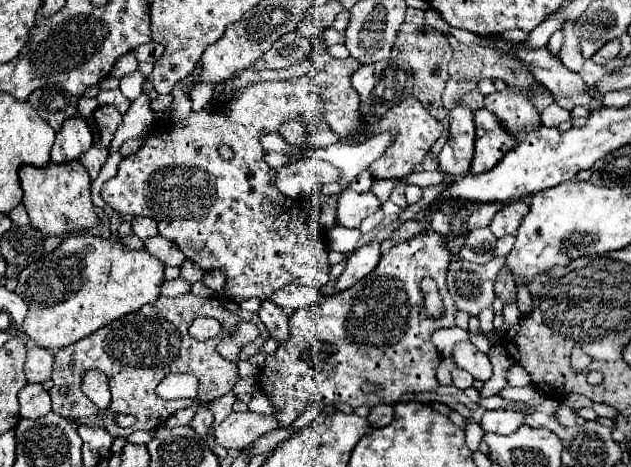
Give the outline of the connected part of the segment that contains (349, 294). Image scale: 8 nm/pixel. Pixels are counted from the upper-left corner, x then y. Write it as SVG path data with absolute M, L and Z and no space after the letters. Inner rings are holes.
M425 227L425 233L419 233L419 237L411 237L387 249L377 269L371 271L361 281L357 281L353 287L329 295L321 303L309 305L307 309L297 309L289 317L287 341L281 343L275 355L267 355L265 365L259 373L261 391L271 399L273 405L279 407L275 419L281 423L281 427L289 427L301 413L305 413L311 405L317 403L325 403L325 405L347 403L351 407L361 407L361 405L375 407L381 403L395 405L403 393L425 393L425 391L435 391L439 387L435 371L437 365L441 363L441 353L433 345L431 335L437 329L453 327L455 311L457 311L445 283L449 255L451 253L445 247L443 237L435 233L431 227ZM425 277L431 277L437 283L437 289L445 303L445 315L441 315L441 319L431 319L423 313L425 305L423 305L421 281ZM365 383L375 383L379 391L363 393L361 385Z

